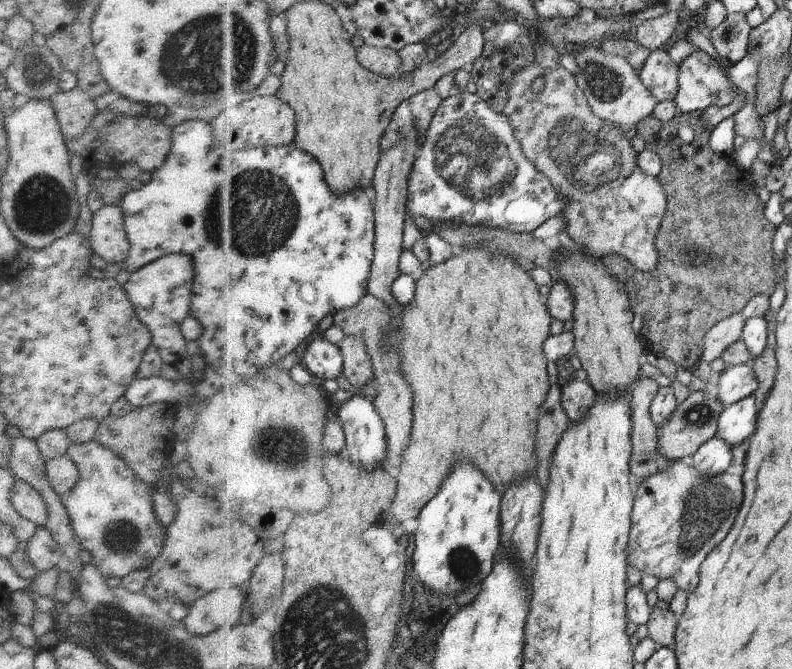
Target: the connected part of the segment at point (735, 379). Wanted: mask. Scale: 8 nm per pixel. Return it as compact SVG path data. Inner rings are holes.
M750 363L729 366L724 369L717 382L718 400L723 405L731 405L743 398L754 395L758 381Z

